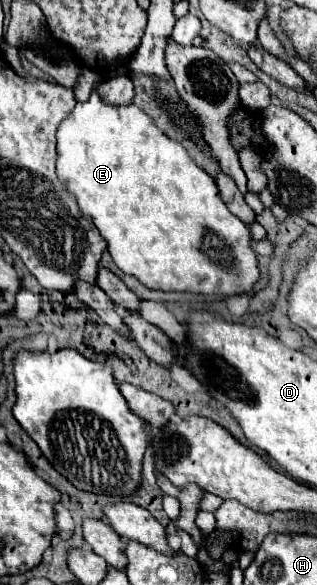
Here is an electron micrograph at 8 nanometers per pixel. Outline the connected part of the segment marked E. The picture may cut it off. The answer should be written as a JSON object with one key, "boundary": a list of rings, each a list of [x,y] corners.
{"boundary":[[[101,80],[93,86],[93,92],[89,96],[89,100],[79,102],[75,106],[75,110],[69,114],[69,118],[63,120],[63,124],[57,130],[57,176],[61,180],[61,184],[65,184],[65,190],[69,194],[75,196],[81,212],[85,216],[89,216],[95,224],[95,228],[101,232],[101,236],[107,240],[107,248],[109,254],[113,258],[113,262],[125,272],[135,276],[137,280],[141,280],[145,286],[149,288],[159,288],[159,290],[177,290],[177,292],[203,292],[203,294],[245,294],[251,290],[251,286],[257,282],[259,278],[259,270],[257,270],[257,258],[255,252],[249,248],[249,240],[251,234],[247,230],[247,226],[229,212],[229,208],[221,202],[219,198],[219,190],[215,186],[215,180],[203,172],[187,154],[187,150],[171,140],[169,136],[165,136],[153,122],[153,118],[149,114],[145,114],[139,106],[135,104],[125,104],[125,106],[113,106],[103,102],[103,98],[99,96],[97,88],[99,88]]]}

